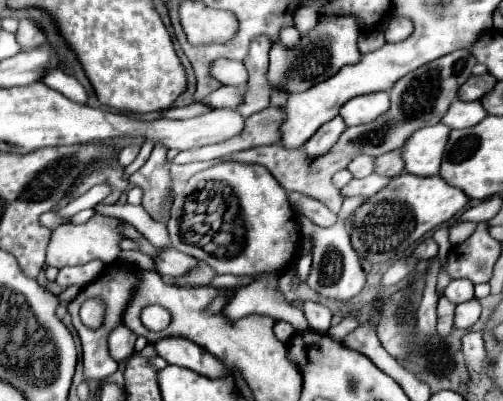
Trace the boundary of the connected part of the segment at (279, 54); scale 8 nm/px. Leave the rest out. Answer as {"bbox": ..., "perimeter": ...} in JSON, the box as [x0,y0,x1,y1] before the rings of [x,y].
{"bbox":[267,16,361,94],"perimeter":[[[321,16],[317,26],[299,38],[295,48],[285,48],[281,42],[275,42],[269,52],[269,72],[267,80],[273,90],[285,90],[287,94],[305,92],[319,82],[335,76],[345,64],[355,64],[361,60],[357,48],[357,38],[361,34],[359,22],[353,16]]]}

